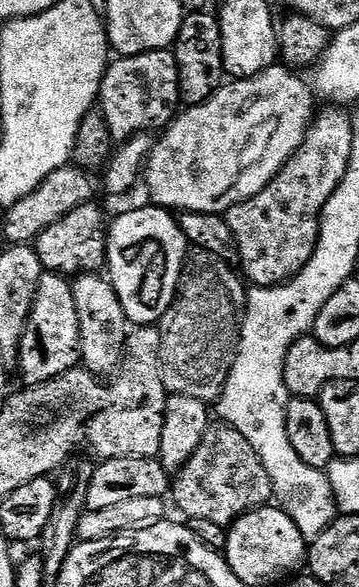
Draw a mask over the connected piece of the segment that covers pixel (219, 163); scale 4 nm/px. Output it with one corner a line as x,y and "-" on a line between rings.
275,65
261,71
253,79
227,82
218,88
208,102
183,110
165,128
163,135
166,136
153,144
150,158
145,164
144,183
150,186
150,195
154,198
151,200
157,206
178,213
199,211
222,215
231,207
261,193
293,158
316,119
314,95
298,75
301,74
295,73
289,66

